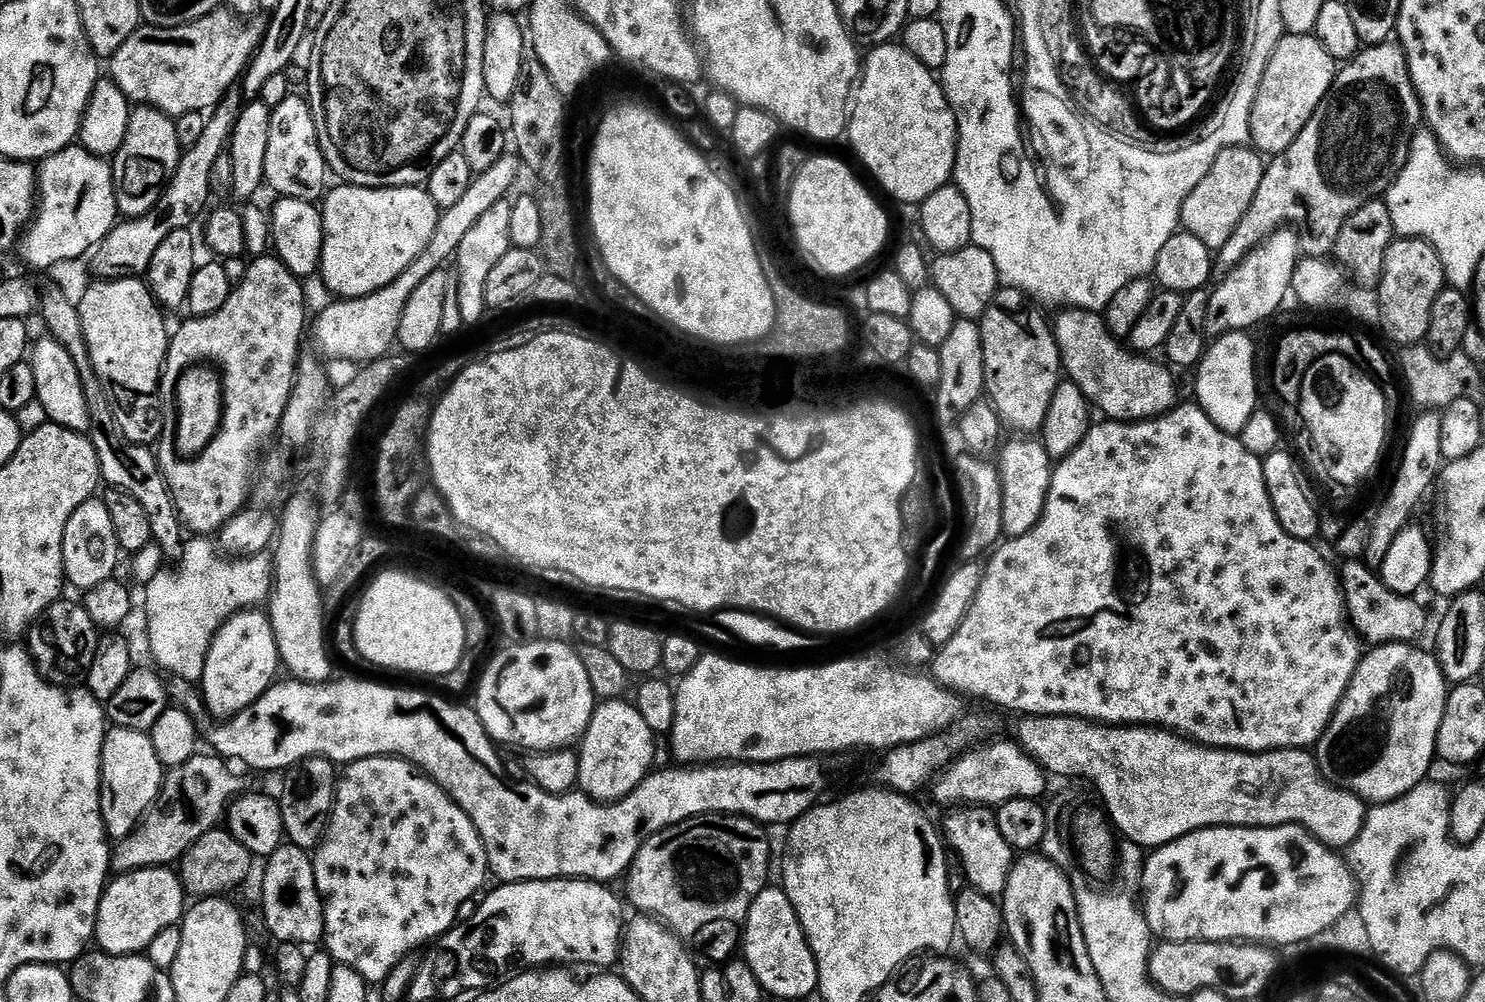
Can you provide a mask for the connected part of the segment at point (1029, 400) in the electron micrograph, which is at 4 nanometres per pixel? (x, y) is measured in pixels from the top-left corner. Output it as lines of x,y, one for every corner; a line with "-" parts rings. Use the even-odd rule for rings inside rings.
1001,287
996,297
988,304
984,315
979,317
980,337
984,351
984,378
986,392
991,405
998,411
1003,423
1010,429
1017,428
1020,434
1036,434
1043,429
1050,402
1056,387
1062,383
1060,348
1056,344
1056,333
1050,320
1047,320
1039,307
1030,303
1029,297
1016,288

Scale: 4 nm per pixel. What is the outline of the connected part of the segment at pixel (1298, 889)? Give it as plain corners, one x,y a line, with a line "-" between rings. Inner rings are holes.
1283,824
1277,828
1199,828
1197,832
1190,833
1189,836
1179,836
1177,840
1170,841
1169,844
1164,844
1160,848
1155,849
1145,859
1142,869
1142,885
1144,884
1144,904
1142,900
1142,911
1144,919
1148,922
1148,928
1152,931
1153,937
1159,938
1161,941
1167,942
1169,940
1205,940
1206,942
1214,942
1215,944
1223,944
1225,942
1251,942
1261,946
1279,946
1284,940
1300,940
1300,936
1312,936
1312,932
1320,932
1320,928
1333,929
1333,920
1345,919
1348,911
1355,909
1358,904
1358,881
1356,873
1348,866
1348,861
1339,851
1333,850
1324,844
1322,841
1316,839
1307,828
1299,824

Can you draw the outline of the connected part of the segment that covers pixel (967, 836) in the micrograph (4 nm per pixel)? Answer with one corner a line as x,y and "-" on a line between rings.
960,806
949,812
952,813
948,816
946,840
951,851
960,857
963,879
984,896
1003,897
1014,863
1014,853
998,830
995,815
989,809
979,806

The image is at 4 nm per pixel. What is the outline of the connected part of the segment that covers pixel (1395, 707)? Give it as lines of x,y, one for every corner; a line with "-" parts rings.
1393,642
1373,647
1371,651
1361,659
1334,718
1314,746
1314,755
1325,780
1375,806
1397,800
1425,783
1424,775
1431,770
1432,760
1437,759
1438,730
1446,714
1450,683
1437,657
1431,651
1423,652
1420,646

